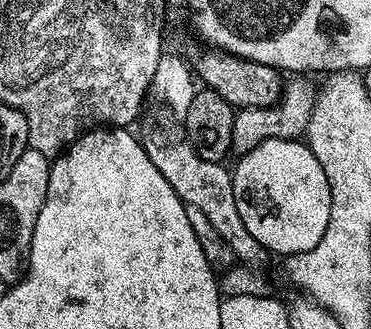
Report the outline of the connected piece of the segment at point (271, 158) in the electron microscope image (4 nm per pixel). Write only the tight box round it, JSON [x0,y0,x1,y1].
[231,139,331,255]

